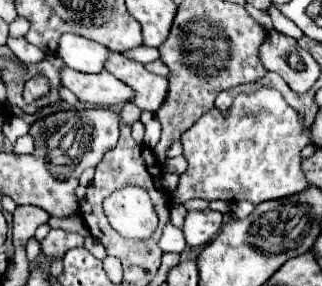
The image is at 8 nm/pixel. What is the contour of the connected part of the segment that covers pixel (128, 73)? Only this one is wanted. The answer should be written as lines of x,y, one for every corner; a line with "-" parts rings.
108,50
108,62
104,64
104,70
134,90
136,98
132,98
132,104
136,104
140,110
156,112
162,106
168,90
168,80
164,76
148,72
144,64
114,50

